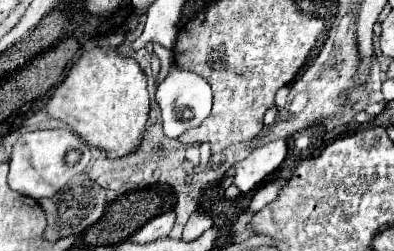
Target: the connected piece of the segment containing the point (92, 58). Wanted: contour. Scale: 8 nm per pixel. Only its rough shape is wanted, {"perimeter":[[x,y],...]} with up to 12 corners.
{"perimeter":[[94,47],[50,97],[110,159],[134,153],[148,121],[146,75]]}

